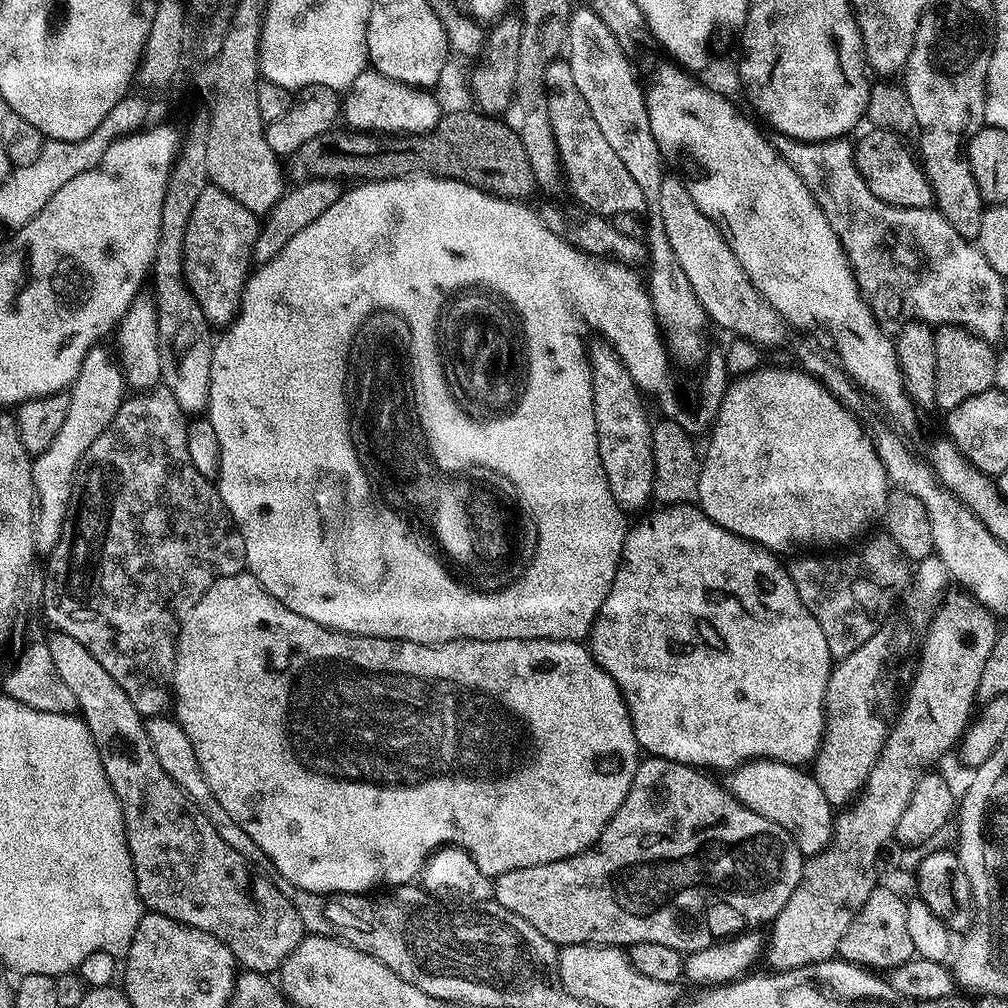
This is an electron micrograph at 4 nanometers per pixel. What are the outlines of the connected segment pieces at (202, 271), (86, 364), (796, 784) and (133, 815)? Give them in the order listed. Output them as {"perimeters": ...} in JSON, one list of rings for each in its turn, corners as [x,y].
{"perimeters":[[[[209,186],[198,194],[184,239],[184,281],[206,314],[209,325],[231,325],[240,314],[244,284],[254,268],[252,251],[262,224],[257,213],[230,198],[221,188]]],[[[97,346],[88,351],[86,358],[82,358],[82,366],[76,375],[76,381],[72,383],[68,397],[70,410],[66,410],[66,422],[62,422],[62,427],[54,437],[54,442],[50,442],[49,448],[42,450],[42,454],[35,456],[32,461],[32,481],[36,491],[32,533],[34,546],[40,554],[54,550],[55,543],[62,534],[72,497],[72,480],[76,477],[80,460],[86,450],[94,446],[94,438],[98,438],[98,434],[102,434],[102,430],[110,426],[114,414],[118,414],[121,402],[126,399],[124,376],[110,357],[109,349],[107,352],[103,346]]],[[[750,760],[735,769],[731,776],[732,797],[754,810],[754,814],[762,814],[762,818],[770,818],[770,822],[782,826],[782,830],[794,838],[801,856],[816,856],[831,842],[834,806],[826,794],[818,790],[818,782],[803,767],[777,760]]],[[[59,630],[49,632],[46,643],[50,658],[54,658],[54,666],[62,682],[66,682],[74,693],[83,722],[100,749],[106,778],[124,808],[124,829],[136,875],[136,895],[141,905],[149,912],[160,912],[186,926],[214,934],[214,938],[218,938],[232,952],[241,969],[275,973],[283,966],[286,957],[304,941],[306,933],[302,918],[298,918],[298,910],[294,910],[292,903],[267,875],[254,871],[247,858],[238,854],[238,850],[222,838],[204,811],[173,782],[166,770],[162,770],[162,762],[158,762],[158,754],[154,754],[154,746],[150,742],[145,717],[134,710],[134,702],[130,702],[130,698],[126,698],[126,690],[122,690],[122,686],[106,674],[102,662],[98,662],[98,658],[94,658],[94,654],[78,642],[78,638],[70,638]]]]}

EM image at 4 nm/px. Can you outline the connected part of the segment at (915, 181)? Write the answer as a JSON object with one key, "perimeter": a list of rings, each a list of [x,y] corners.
{"perimeter":[[[875,126],[869,127],[867,129],[869,132],[865,134],[864,137],[861,138],[860,141],[855,141],[854,144],[854,159],[856,162],[856,169],[858,170],[858,174],[862,174],[862,178],[866,182],[866,186],[870,186],[870,194],[874,194],[874,198],[878,198],[882,202],[886,202],[890,206],[894,206],[895,208],[930,208],[933,207],[934,201],[932,199],[932,187],[930,186],[930,182],[928,181],[927,176],[924,175],[924,169],[918,163],[917,157],[915,155],[912,156],[908,153],[908,148],[903,144],[901,137],[897,135],[895,132],[889,132],[887,128],[878,128]]]}

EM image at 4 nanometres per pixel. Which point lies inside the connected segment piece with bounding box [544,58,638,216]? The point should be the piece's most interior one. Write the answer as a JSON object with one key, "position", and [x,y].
{"position":[595,173]}

